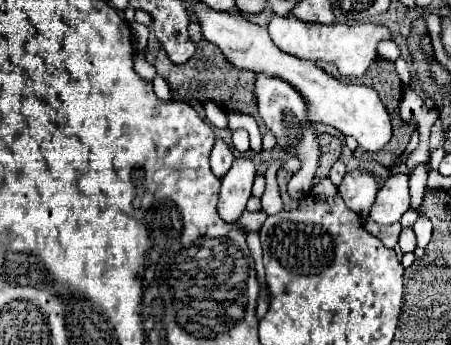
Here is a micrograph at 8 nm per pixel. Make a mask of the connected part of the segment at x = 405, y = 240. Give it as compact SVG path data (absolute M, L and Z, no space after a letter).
M402 229L400 233L400 241L398 241L402 253L410 253L416 249L416 235L412 229Z

